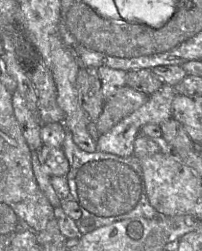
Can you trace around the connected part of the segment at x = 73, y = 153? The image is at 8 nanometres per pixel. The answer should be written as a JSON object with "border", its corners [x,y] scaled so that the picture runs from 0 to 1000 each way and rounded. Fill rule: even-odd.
{"border":[[[332,514],[307,590],[342,645],[327,705],[347,789],[396,821],[406,861],[391,880],[406,900],[441,904],[441,924],[614,873],[752,873],[792,857],[733,797],[693,633],[663,618],[599,625],[495,602],[421,606],[366,566]]]}

